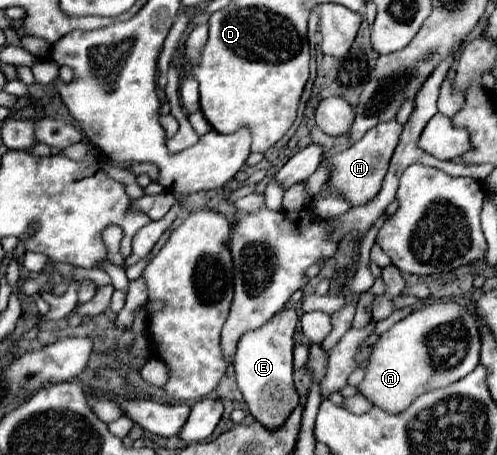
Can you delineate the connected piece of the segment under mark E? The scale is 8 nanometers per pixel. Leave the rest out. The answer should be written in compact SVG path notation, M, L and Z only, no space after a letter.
M284 308L274 318L270 318L266 326L242 334L234 354L238 390L242 392L250 414L270 430L282 426L290 412L298 406L298 392L292 382L292 336L296 332L296 324L296 310Z

